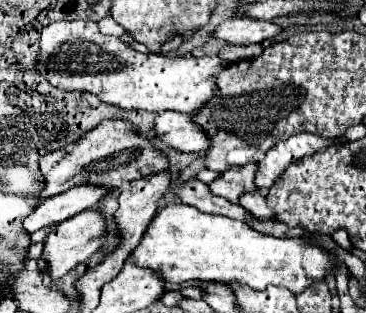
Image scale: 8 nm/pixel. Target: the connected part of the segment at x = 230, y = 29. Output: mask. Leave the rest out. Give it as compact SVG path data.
M231 18L221 22L213 30L213 36L233 46L247 46L247 44L263 42L265 38L273 38L281 30L283 28L273 22L257 22L251 18Z

